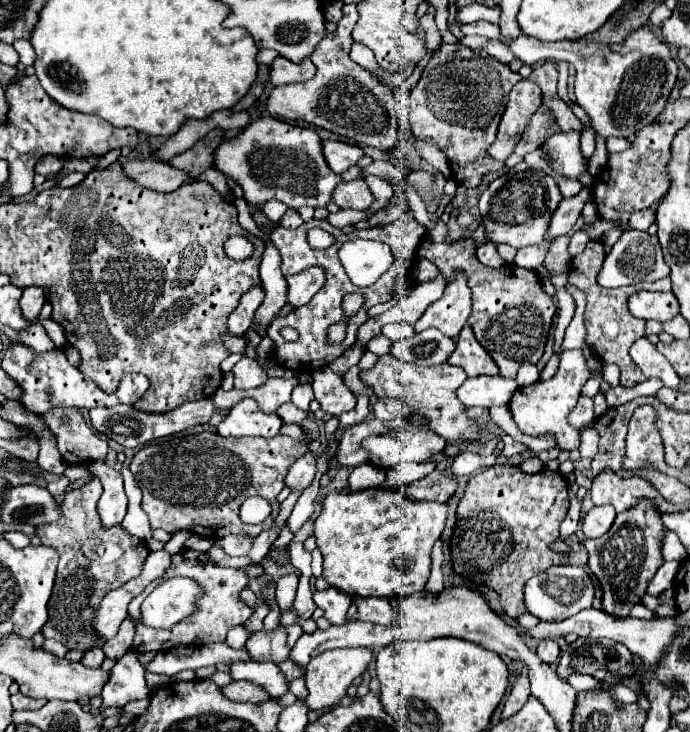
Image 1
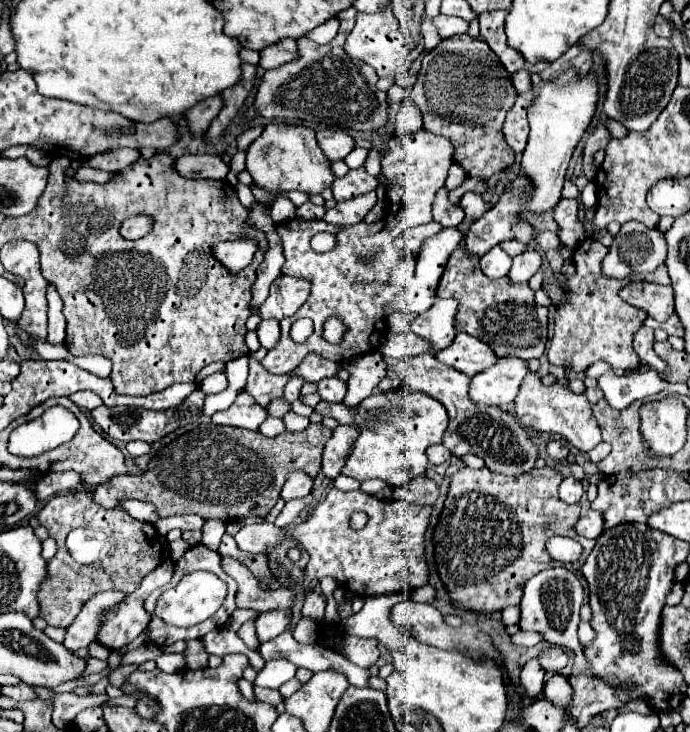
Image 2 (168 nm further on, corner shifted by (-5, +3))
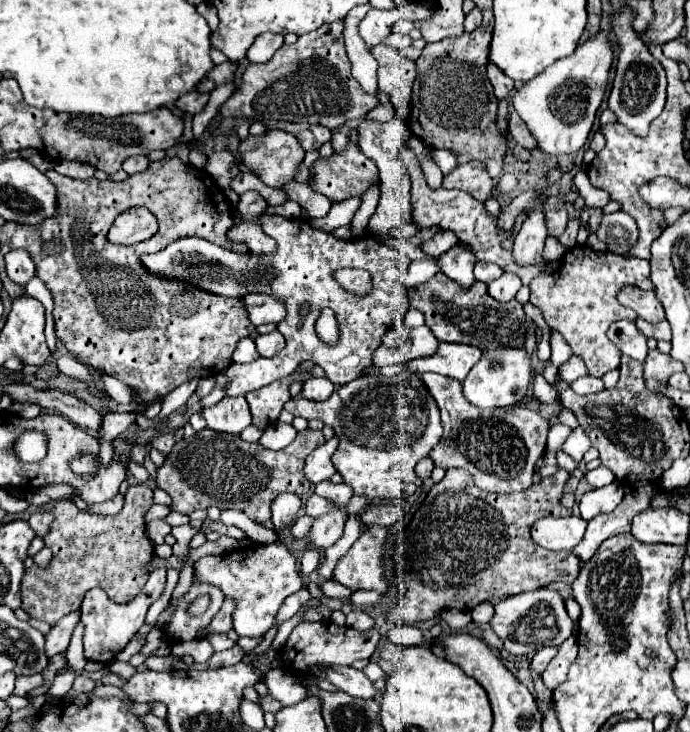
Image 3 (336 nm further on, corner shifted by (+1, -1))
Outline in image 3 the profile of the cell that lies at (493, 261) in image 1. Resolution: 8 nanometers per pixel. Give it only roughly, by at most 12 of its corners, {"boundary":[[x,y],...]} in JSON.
{"boundary":[[476,262],[476,280],[490,284],[500,278],[500,266],[488,262]]}

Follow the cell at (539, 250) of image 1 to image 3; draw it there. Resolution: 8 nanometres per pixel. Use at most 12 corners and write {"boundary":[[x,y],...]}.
{"boundary":[[506,272],[488,284],[488,294],[510,302],[522,286],[516,274]]}

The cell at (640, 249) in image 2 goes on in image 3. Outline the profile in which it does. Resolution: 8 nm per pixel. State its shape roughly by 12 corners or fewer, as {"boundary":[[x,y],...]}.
{"boundary":[[626,212],[604,214],[596,236],[614,254],[628,252],[638,228]]}

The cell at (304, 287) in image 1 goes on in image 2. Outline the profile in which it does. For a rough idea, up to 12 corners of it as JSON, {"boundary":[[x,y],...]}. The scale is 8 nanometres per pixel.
{"boundary":[[280,276],[260,306],[262,318],[292,316],[310,294],[310,282]]}

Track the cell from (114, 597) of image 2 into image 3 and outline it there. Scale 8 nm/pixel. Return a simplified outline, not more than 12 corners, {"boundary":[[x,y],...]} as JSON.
{"boundary":[[72,612],[46,634],[46,656],[68,648],[80,612]]}

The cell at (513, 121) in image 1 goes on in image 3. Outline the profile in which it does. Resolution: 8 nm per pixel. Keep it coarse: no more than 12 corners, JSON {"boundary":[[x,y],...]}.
{"boundary":[[516,112],[510,114],[512,138],[528,150],[536,148],[534,136],[526,130]]}

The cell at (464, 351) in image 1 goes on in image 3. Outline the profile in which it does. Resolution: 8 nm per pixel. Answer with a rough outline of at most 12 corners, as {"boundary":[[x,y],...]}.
{"boundary":[[440,342],[438,354],[410,360],[416,374],[462,382],[482,356],[476,346]]}

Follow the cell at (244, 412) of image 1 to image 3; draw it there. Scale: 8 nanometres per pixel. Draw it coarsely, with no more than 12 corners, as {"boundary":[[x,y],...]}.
{"boundary":[[244,396],[222,398],[202,416],[210,430],[240,434],[252,422]]}

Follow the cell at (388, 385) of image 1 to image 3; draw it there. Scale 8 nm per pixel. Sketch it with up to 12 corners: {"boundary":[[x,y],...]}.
{"boundary":[[422,374],[444,436],[428,454],[490,494],[532,486],[550,424],[480,410]]}

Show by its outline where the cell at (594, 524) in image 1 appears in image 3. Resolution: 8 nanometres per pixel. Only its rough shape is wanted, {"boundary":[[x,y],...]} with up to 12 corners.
{"boundary":[[578,516],[540,518],[530,528],[548,550],[572,550],[584,536]]}

